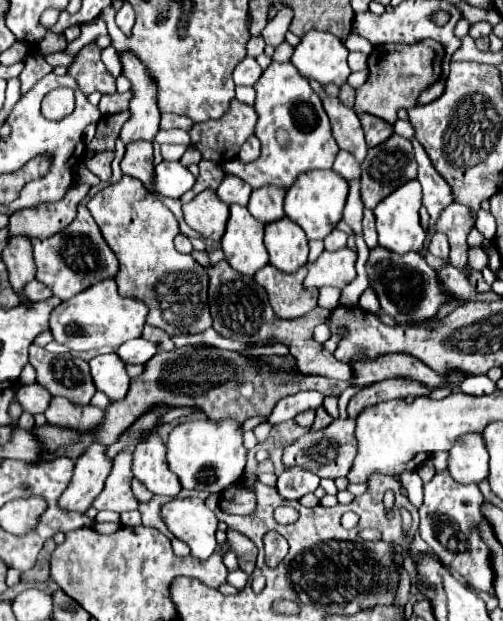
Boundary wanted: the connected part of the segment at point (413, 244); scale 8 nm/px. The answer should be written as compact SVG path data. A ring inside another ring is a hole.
M410 180L406 184L402 184L398 190L394 190L382 204L378 204L374 208L374 216L376 216L376 230L378 230L378 244L380 246L386 246L394 252L400 252L400 254L406 254L410 250L414 252L420 252L422 256L428 262L428 265L436 272L439 273L441 268L445 265L451 265L449 259L441 259L430 255L423 249L424 238L426 238L426 232L424 228L420 226L420 216L418 216L418 210L422 206L422 188L420 188L420 182L418 180Z

